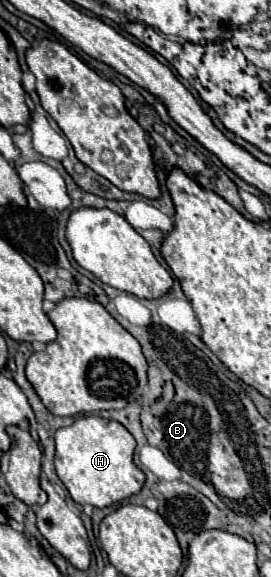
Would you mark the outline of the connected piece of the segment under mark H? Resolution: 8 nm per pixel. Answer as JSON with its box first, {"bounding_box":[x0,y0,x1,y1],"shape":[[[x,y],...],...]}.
{"bounding_box":[56,416,146,508],"shape":[[[82,416],[56,432],[56,474],[74,502],[106,508],[138,494],[146,482],[144,472],[134,464],[134,448],[134,436],[120,422],[100,416]]]}

